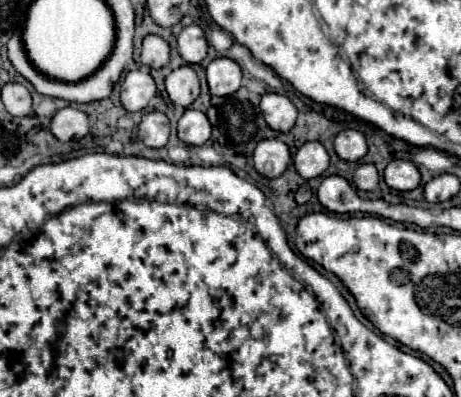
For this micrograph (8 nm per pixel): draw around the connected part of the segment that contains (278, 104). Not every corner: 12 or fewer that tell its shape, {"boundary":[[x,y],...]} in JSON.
{"boundary":[[263,94],[261,112],[271,130],[289,132],[297,108],[287,96]]}

